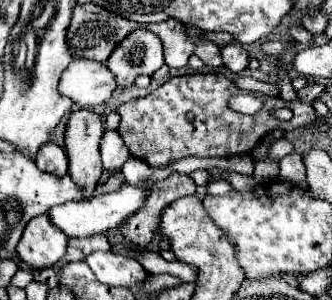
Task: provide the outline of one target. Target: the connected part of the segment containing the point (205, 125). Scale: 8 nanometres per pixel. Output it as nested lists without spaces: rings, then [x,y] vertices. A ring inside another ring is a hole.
[[[222,74],[174,76],[146,98],[130,100],[118,108],[120,114],[118,134],[122,136],[124,144],[128,146],[134,158],[144,160],[152,168],[160,168],[188,156],[230,158],[230,156],[250,154],[254,146],[258,146],[258,142],[262,142],[262,138],[268,136],[272,128],[296,130],[316,120],[316,112],[312,104],[296,100],[290,104],[294,112],[292,120],[284,124],[276,124],[276,116],[272,116],[272,110],[284,108],[286,102],[282,98],[270,98],[270,96],[264,96],[266,108],[262,108],[258,114],[254,116],[238,114],[228,106],[228,98],[243,92],[232,80],[224,78]],[[186,114],[194,114],[194,120],[190,122]]]

